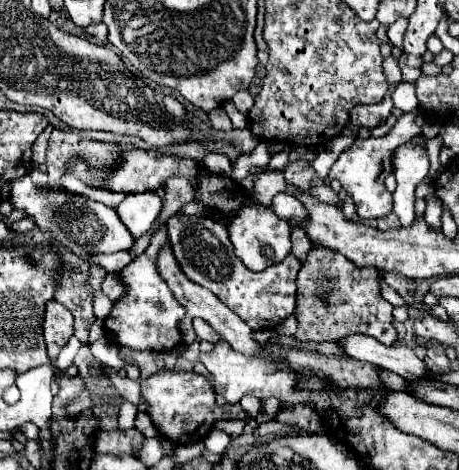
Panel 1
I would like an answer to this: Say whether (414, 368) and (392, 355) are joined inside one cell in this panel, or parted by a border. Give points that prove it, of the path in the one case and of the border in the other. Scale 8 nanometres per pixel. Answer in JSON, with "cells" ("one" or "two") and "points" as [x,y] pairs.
{"cells":"one","points":[[405,360]]}

